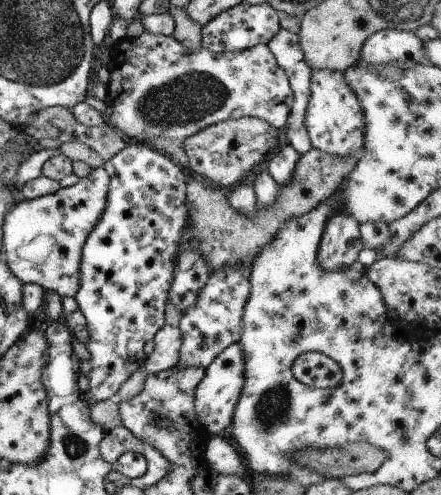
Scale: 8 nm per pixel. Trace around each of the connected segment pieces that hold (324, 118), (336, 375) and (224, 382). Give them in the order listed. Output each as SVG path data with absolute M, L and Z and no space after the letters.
M311 71L304 126L313 149L337 157L351 157L362 149L364 123L361 108L344 84L341 71Z
M315 350L299 354L290 370L296 382L315 389L336 388L344 374L336 360Z
M237 343L227 346L205 369L193 396L193 411L208 436L219 435L230 426L233 410L242 386L244 361Z

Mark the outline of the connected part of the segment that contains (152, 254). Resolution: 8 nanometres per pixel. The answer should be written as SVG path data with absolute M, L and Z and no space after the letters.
M127 140L126 146L105 161L102 168L108 175L104 208L80 249L78 289L72 297L88 333L83 343L89 352L90 370L86 375L89 384L82 392L82 400L89 407L100 401L115 400L119 386L143 367L147 358L143 346L164 324L167 294L188 218L184 206L187 170L148 144Z

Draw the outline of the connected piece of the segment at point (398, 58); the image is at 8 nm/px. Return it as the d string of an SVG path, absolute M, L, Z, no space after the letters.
M382 29L371 34L360 51L363 62L372 66L394 65L409 69L424 60L422 42L412 31Z

